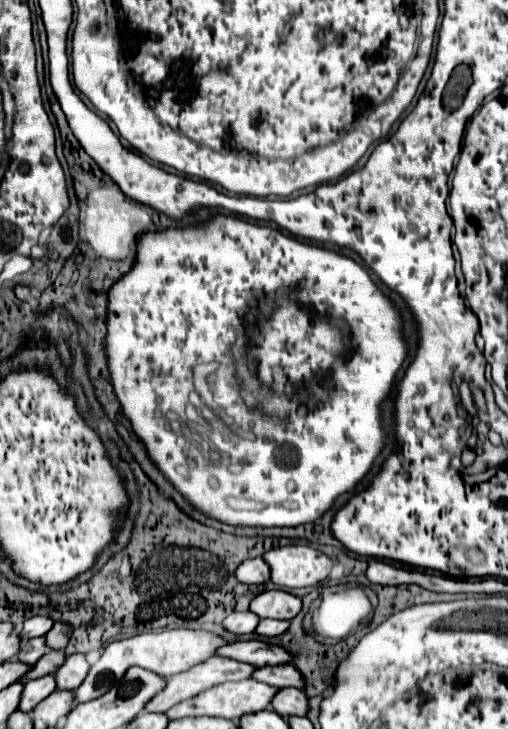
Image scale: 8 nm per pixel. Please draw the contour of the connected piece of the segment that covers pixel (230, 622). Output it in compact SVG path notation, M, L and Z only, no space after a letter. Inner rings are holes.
M246 610L246 612L232 612L226 620L224 620L224 626L226 630L234 632L234 634L250 634L256 630L256 624L260 622L260 618Z

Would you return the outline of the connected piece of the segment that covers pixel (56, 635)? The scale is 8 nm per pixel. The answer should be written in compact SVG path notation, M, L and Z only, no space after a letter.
M56 622L54 626L52 626L52 630L46 634L46 642L48 642L48 646L50 648L58 648L58 650L64 650L66 648L66 644L68 644L68 640L70 640L70 634L72 634L72 626L70 624L66 624L66 622Z

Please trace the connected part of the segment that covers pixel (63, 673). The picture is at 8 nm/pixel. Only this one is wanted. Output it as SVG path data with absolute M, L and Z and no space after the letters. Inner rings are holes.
M84 654L68 656L64 666L60 666L58 672L56 672L58 688L60 690L76 690L84 682L84 676L88 674L88 668L90 668L90 664L86 662Z

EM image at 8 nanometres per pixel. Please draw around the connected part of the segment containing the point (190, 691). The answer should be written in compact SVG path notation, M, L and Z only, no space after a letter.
M214 656L206 662L190 668L188 672L168 676L166 688L148 702L146 710L148 712L166 712L174 704L188 700L192 696L198 696L200 692L204 692L216 684L252 678L252 672L256 672L256 666L252 666L252 664L238 662L238 660L224 658L224 656Z

